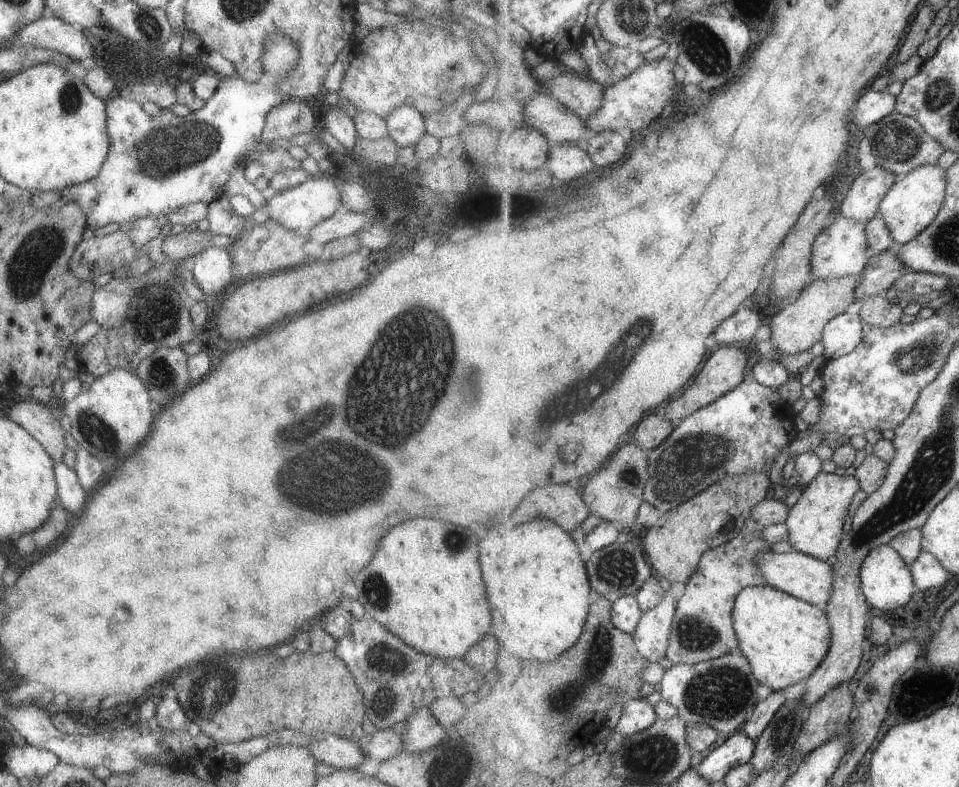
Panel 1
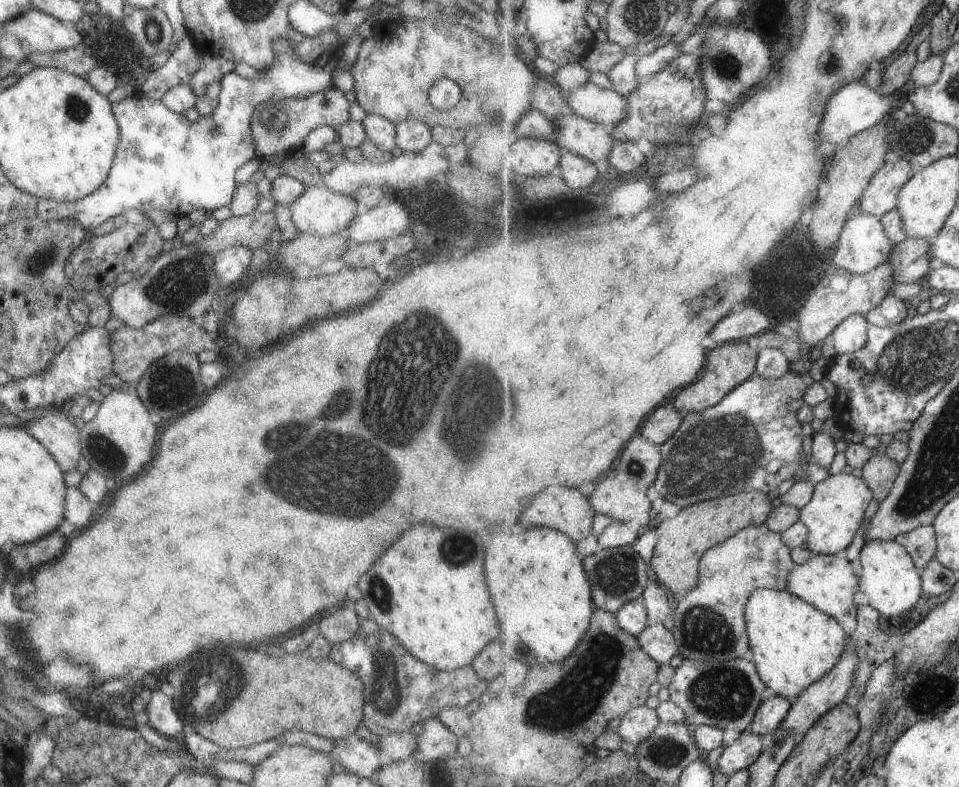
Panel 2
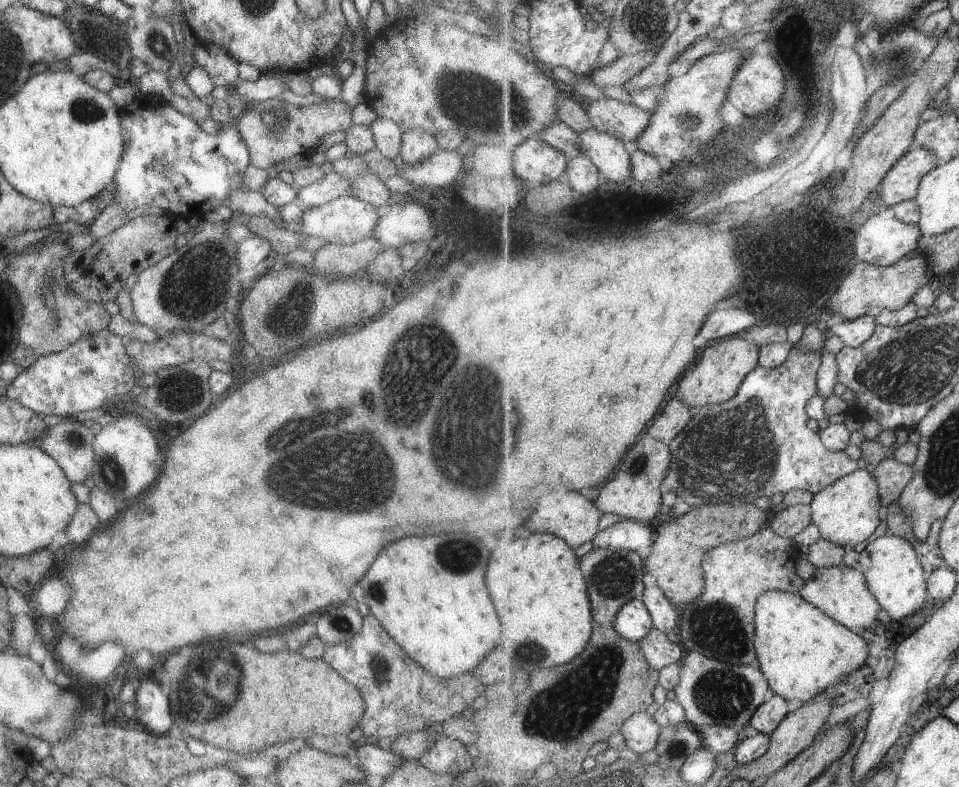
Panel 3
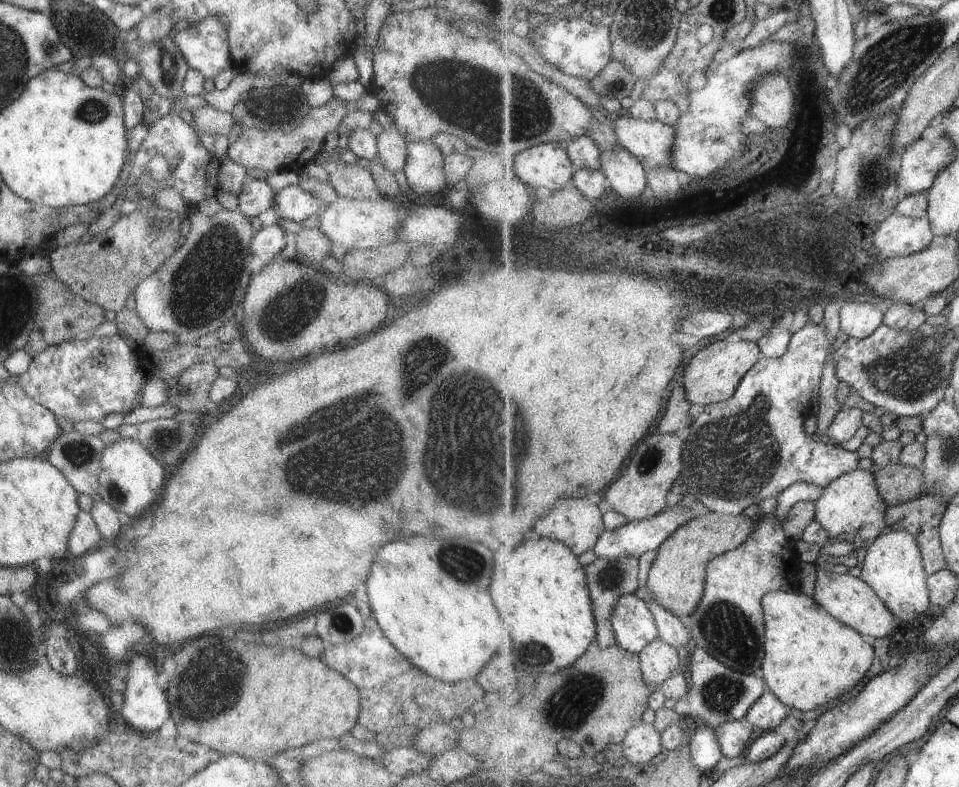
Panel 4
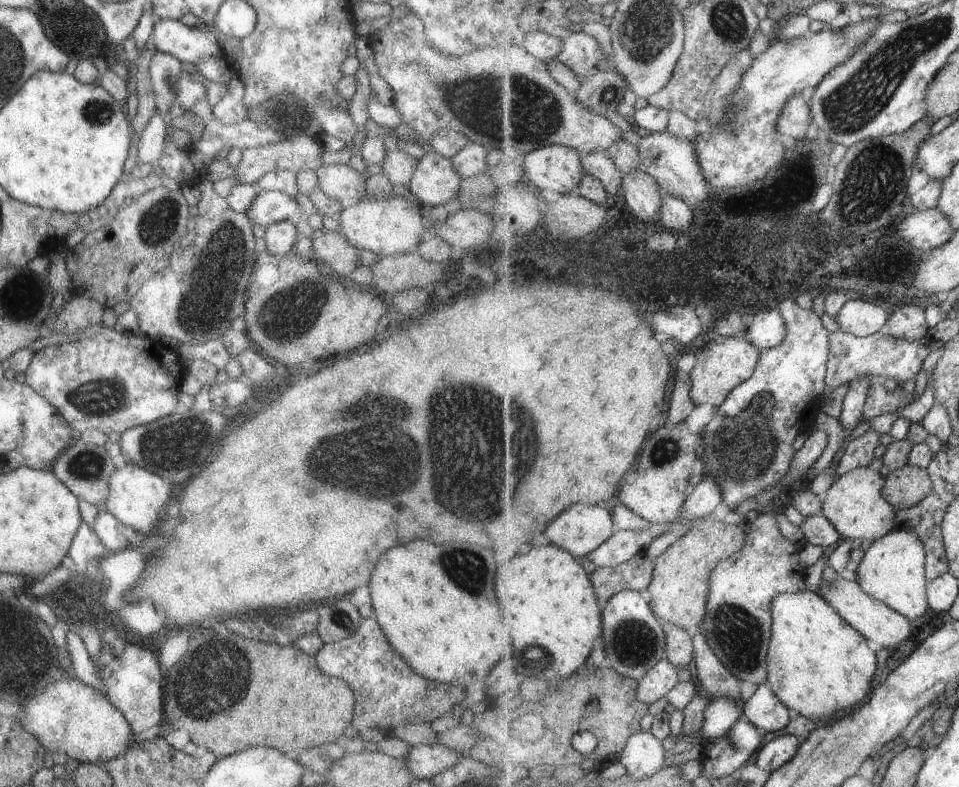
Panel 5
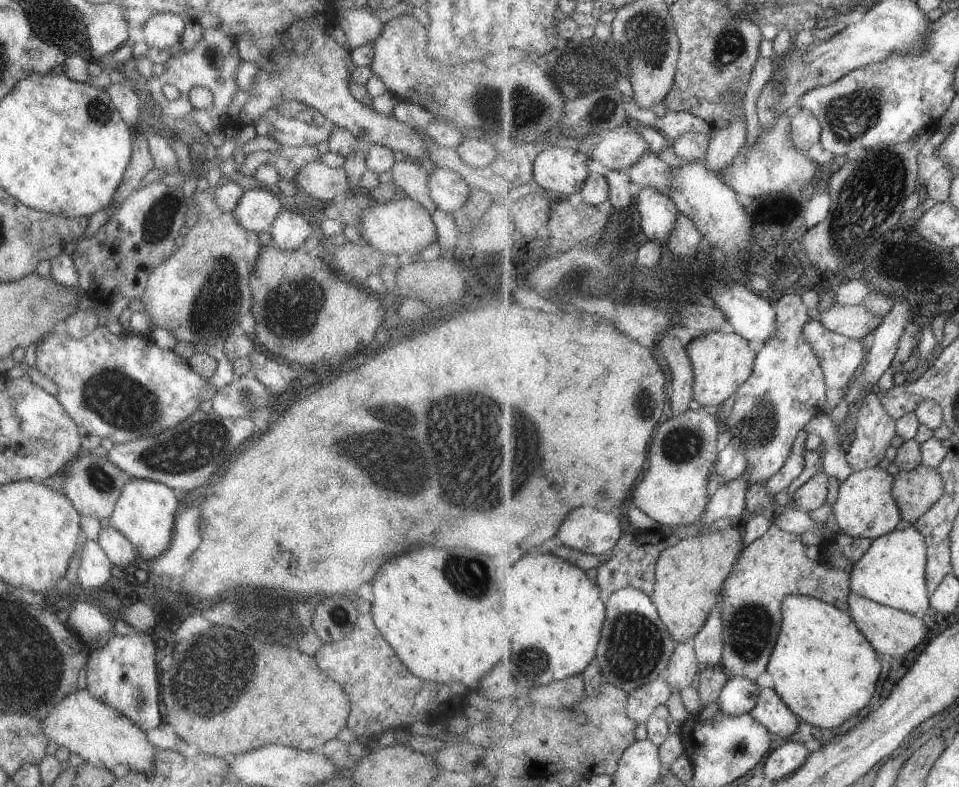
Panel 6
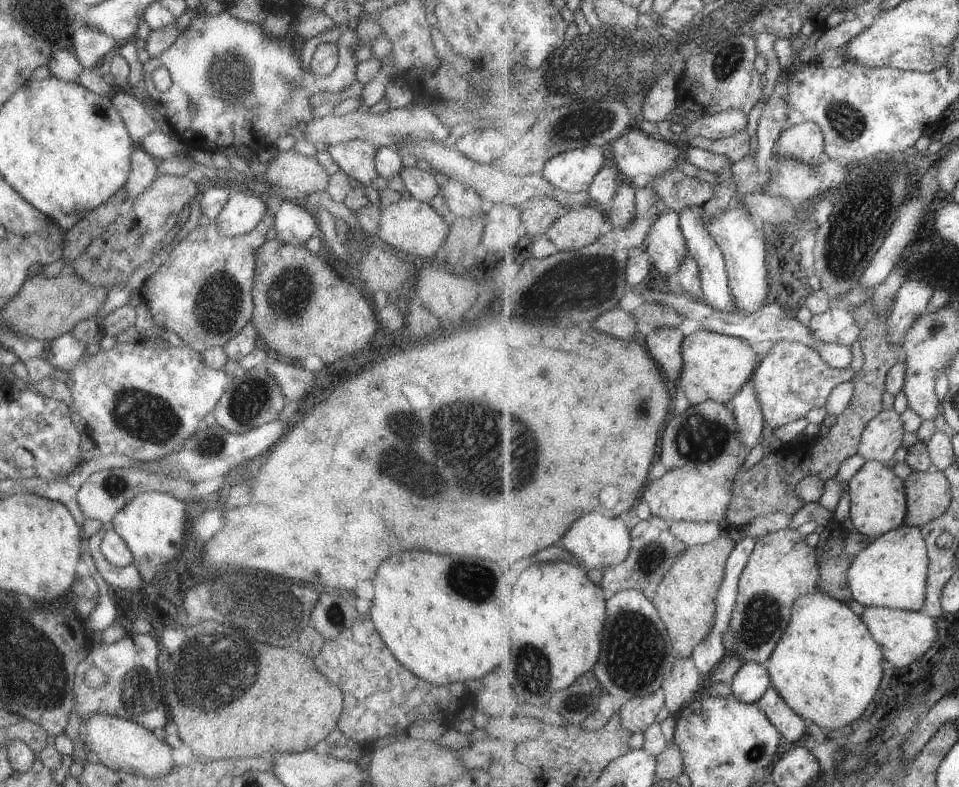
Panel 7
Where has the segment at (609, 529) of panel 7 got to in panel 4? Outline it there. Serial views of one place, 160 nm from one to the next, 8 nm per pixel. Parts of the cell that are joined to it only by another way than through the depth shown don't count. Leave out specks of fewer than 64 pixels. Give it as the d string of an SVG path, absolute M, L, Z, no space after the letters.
M559 498L554 502L547 518L539 520L537 526L534 526L534 530L535 537L541 536L542 538L564 542L572 548L576 555L579 555L585 554L587 550L594 550L595 545L607 528L602 518L602 510L594 498L587 498L587 500Z

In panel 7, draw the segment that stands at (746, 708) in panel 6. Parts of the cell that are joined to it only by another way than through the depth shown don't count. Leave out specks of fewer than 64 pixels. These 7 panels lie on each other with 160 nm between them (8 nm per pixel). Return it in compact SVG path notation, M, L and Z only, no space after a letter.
M747 661L731 682L733 694L744 703L758 703L772 687L767 663Z

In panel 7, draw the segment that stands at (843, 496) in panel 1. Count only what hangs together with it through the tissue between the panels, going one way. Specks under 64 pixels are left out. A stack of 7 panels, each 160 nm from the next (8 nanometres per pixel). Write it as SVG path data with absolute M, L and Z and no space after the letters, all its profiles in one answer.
M867 461L848 481L850 518L854 530L870 537L882 537L905 524L908 498L904 481L892 468L879 461Z

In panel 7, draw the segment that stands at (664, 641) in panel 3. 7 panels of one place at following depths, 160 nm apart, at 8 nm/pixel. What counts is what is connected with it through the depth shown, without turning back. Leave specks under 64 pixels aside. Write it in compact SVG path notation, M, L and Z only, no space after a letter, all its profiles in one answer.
M663 689L646 697L627 701L619 710L620 721L625 730L631 733L629 749L641 749L644 744L643 733L655 723L659 712L666 707Z

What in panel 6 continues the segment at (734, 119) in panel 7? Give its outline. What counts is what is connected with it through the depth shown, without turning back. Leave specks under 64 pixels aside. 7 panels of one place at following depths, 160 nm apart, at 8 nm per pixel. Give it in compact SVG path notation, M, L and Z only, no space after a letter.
M671 111L657 118L654 128L660 132L668 143L673 143L689 133L709 135L715 128L704 118L685 111Z

